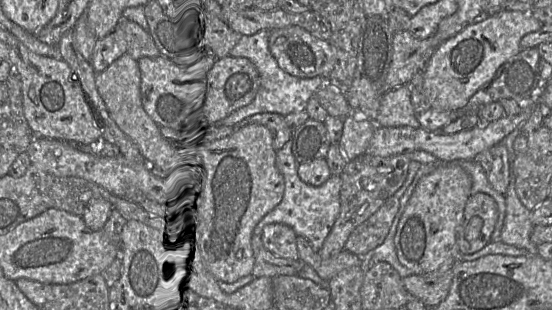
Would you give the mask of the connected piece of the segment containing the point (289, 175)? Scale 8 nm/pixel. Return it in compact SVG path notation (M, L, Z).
M291 138L276 154L276 166L282 174L285 184L282 200L256 225L253 235L261 237L266 225L282 223L291 227L297 236L306 238L313 250L318 252L340 213L342 179L338 175L331 175L322 185L312 186L300 179L297 173L298 165L292 153Z

